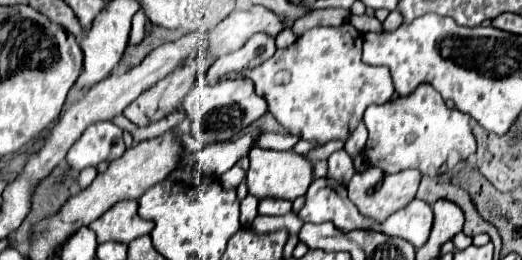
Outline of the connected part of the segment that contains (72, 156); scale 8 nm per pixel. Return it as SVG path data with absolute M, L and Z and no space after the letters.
M101 122L89 126L83 136L67 152L67 166L71 172L81 172L87 166L97 166L99 162L117 160L125 152L123 132L113 122Z

